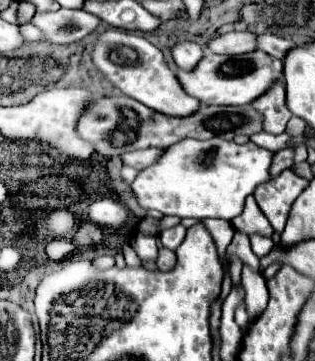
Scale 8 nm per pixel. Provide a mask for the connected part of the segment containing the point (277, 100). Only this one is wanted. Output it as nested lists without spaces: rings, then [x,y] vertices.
[[[278,82],[274,88],[270,88],[266,94],[262,94],[258,100],[252,102],[252,108],[262,112],[264,116],[264,132],[284,132],[286,124],[290,120],[290,110],[286,108],[284,100],[284,84]]]

